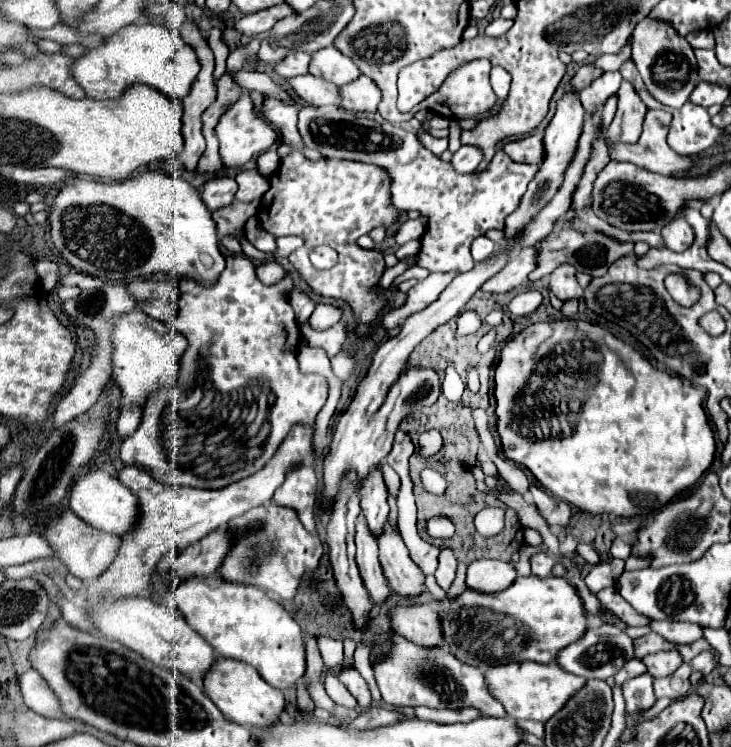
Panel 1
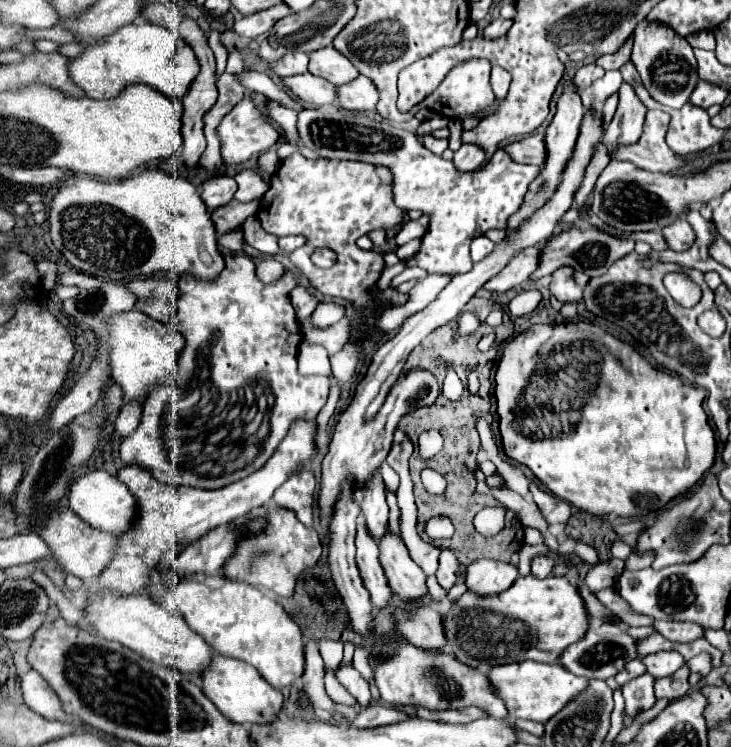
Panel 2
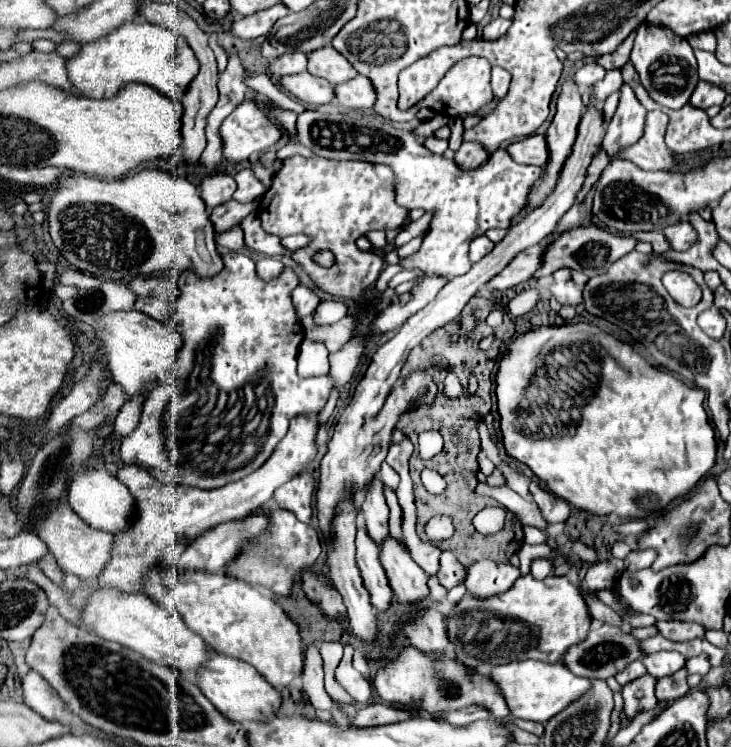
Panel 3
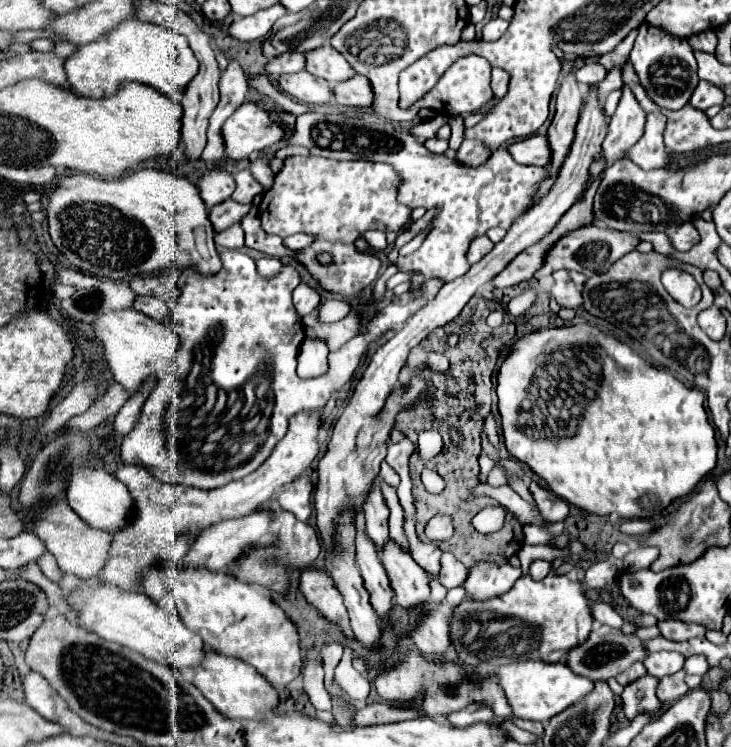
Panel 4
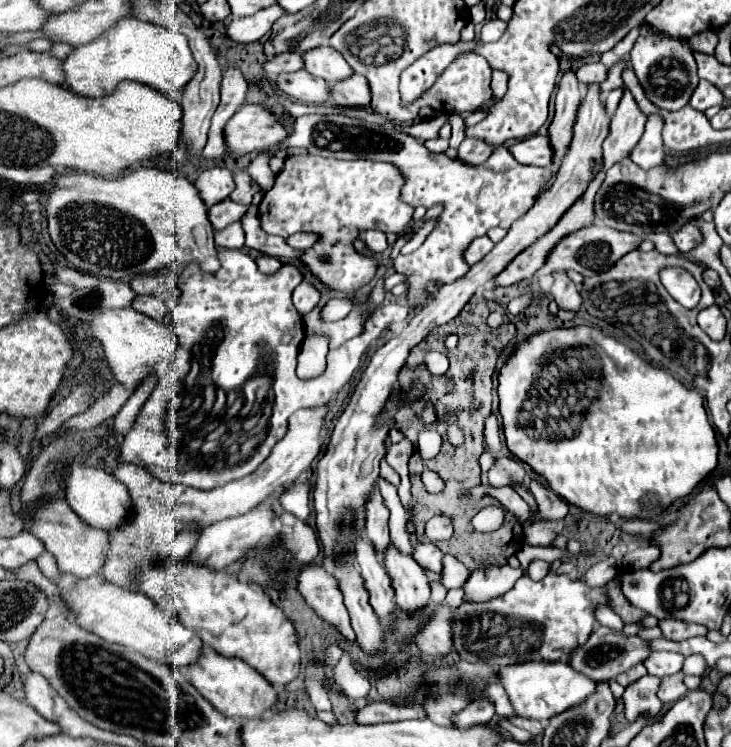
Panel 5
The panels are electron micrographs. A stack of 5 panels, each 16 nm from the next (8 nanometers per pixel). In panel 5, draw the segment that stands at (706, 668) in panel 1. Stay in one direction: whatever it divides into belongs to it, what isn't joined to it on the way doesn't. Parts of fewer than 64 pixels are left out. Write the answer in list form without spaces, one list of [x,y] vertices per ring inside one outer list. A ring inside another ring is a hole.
[[[688,656],[684,662],[684,674],[696,674],[696,676],[704,676],[708,664],[702,656]]]

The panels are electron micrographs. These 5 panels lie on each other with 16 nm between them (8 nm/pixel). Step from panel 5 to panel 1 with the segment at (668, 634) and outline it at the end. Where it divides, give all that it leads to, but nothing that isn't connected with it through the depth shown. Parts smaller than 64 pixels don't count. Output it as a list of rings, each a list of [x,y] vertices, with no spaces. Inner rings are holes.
[[[650,622],[650,630],[672,644],[690,644],[700,638],[698,626],[690,622]]]

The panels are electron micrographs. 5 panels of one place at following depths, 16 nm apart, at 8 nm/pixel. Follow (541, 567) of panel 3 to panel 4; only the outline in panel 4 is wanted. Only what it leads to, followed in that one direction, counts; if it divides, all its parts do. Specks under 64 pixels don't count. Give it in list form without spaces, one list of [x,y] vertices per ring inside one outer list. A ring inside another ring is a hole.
[[[534,560],[532,566],[530,566],[530,574],[532,574],[534,580],[540,580],[540,578],[544,578],[550,572],[552,572],[552,564],[546,562],[546,560]]]

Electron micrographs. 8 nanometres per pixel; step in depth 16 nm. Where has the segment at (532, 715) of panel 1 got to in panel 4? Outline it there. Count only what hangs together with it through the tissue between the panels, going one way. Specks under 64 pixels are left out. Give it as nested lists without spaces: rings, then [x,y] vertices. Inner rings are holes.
[[[538,660],[512,662],[496,668],[492,676],[502,686],[508,698],[508,704],[512,708],[512,718],[526,718],[538,722],[550,720],[558,712],[566,710],[570,704],[582,700],[592,690],[592,680],[574,674],[564,662],[556,662],[556,664],[544,664]],[[514,712],[524,712],[524,714],[514,714]]]

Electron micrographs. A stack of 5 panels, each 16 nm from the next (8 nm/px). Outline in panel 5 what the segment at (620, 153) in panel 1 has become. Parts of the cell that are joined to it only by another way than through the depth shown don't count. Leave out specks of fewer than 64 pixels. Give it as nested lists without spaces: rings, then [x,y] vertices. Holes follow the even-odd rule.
[[[656,112],[648,116],[646,130],[640,138],[640,142],[630,150],[628,158],[638,164],[642,170],[650,170],[656,166],[666,164],[666,150],[662,142],[662,128],[664,128],[664,118]]]

